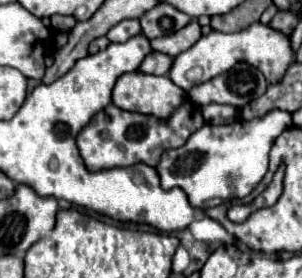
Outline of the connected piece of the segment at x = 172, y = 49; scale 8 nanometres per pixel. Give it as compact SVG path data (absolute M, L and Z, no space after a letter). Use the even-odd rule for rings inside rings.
M192 19L190 25L186 25L186 29L180 29L178 33L172 33L170 37L158 37L158 39L152 39L150 45L152 45L154 51L168 53L168 55L176 57L176 55L180 55L182 51L186 51L188 47L192 47L200 37L202 37L200 25L198 25L196 19Z

